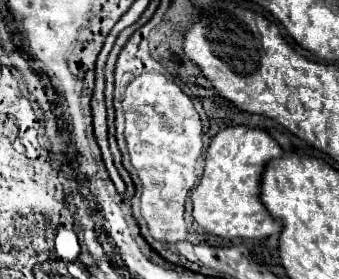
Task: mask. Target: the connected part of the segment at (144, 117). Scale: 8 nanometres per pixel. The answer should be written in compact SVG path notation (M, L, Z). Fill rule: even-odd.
M162 73L138 75L126 87L122 109L126 119L124 137L132 165L142 181L142 217L154 239L162 243L178 243L188 237L184 203L188 191L196 185L194 165L202 153L202 121L192 99Z

